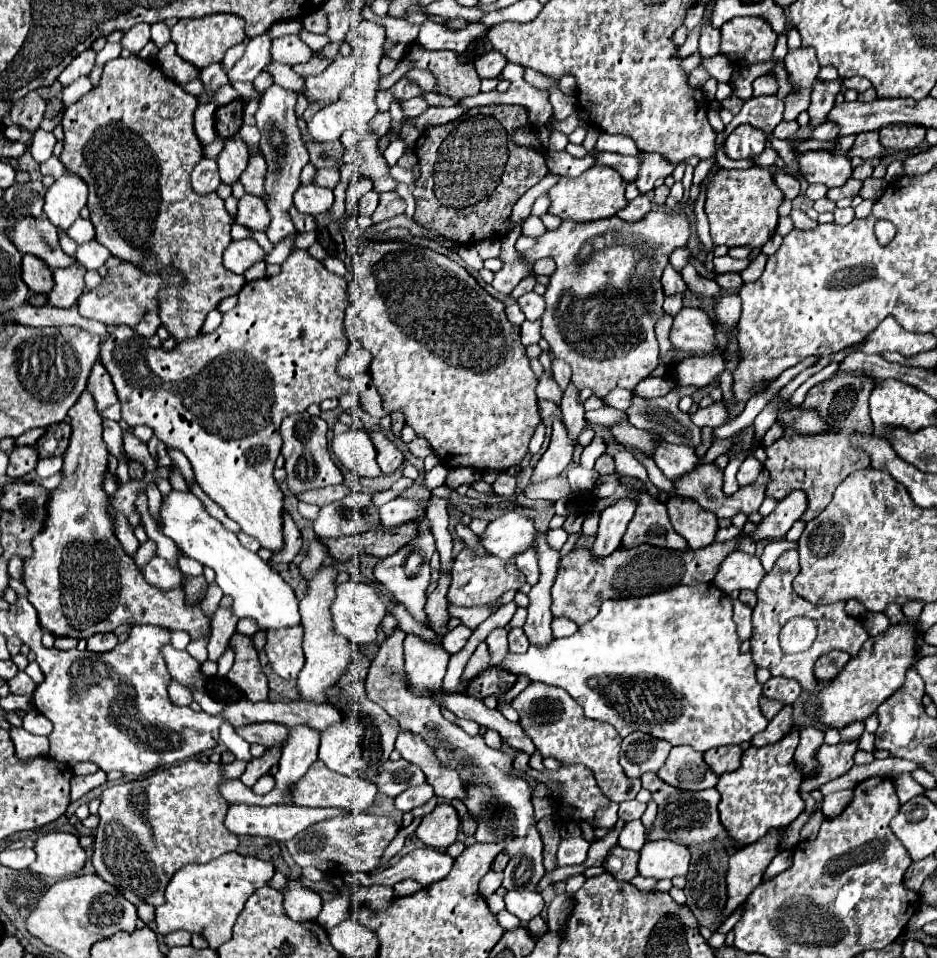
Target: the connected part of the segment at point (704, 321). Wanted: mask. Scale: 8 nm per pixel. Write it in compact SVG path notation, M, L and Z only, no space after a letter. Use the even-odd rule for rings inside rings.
M683 308L673 318L671 342L685 354L713 354L717 352L717 328L711 316L701 308Z

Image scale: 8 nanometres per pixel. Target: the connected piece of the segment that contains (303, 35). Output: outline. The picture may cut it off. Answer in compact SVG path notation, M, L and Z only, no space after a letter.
M303 27L299 33L300 38L314 51L322 50L329 42L327 36L306 31Z

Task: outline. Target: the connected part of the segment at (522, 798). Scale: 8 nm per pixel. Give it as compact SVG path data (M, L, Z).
M399 626L389 636L385 636L365 680L367 698L379 704L391 718L395 718L403 730L419 734L427 746L433 748L435 756L441 758L443 766L459 772L459 778L465 786L463 802L469 810L469 816L477 822L475 840L503 844L511 858L505 870L505 890L535 890L537 882L545 874L545 868L543 842L531 804L533 788L527 780L513 774L515 768L509 756L505 756L501 750L489 748L481 736L469 736L455 724L447 722L439 704L435 704L431 698L413 696L409 690L405 690L405 686L401 686L401 682L397 682L397 678L389 678L385 674L385 666L389 666L389 670L397 670L397 674L403 674L403 640L405 632Z

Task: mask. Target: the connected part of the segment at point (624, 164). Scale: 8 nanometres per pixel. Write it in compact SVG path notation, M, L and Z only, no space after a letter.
M595 152L595 164L615 168L625 178L625 182L633 182L639 170L639 160L635 156L623 156L617 152Z

